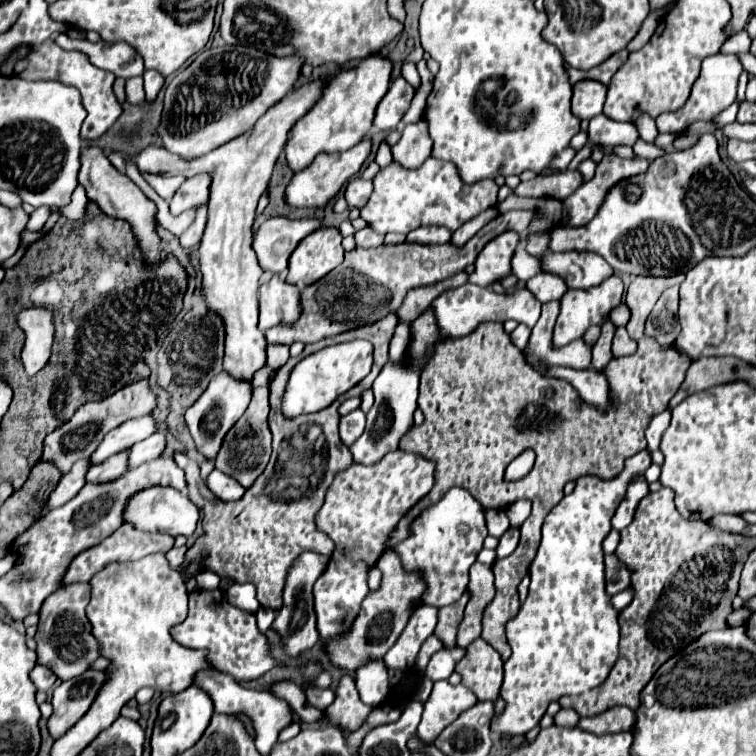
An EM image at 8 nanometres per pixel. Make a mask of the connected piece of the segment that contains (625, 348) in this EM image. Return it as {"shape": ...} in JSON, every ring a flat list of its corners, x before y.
{"shape":[[617,327,615,337,613,337,613,357,621,357,621,355,633,355,637,349,637,343,627,335,625,327]]}

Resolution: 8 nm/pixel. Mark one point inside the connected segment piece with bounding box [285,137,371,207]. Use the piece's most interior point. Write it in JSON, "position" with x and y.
{"position":[314,186]}

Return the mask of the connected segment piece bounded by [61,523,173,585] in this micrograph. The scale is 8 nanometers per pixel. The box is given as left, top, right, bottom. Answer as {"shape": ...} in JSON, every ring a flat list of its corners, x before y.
{"shape":[[123,523,115,533,111,533,107,539,103,539,103,543,79,553,73,563,69,563,63,579,61,579,61,585,71,585,71,583,77,583,77,581,91,581,91,577,101,571,107,563,121,563,121,561,135,561,135,559,141,559,149,553,167,553,169,549,173,547,173,539,169,535,163,535,163,533,149,533,149,531,139,531,135,529,135,525,131,523]]}

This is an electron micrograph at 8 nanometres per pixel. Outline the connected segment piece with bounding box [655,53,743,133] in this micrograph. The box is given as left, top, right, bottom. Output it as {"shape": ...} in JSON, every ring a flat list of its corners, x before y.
{"shape":[[715,53,709,55,707,59,703,59,701,65,701,75,693,84,691,97,687,101,685,107,681,107,675,113,663,113,659,115,657,121,657,129,659,133,675,133,675,131,683,131,687,125,698,120,711,120,718,115,725,107,729,107,735,101,735,93,737,93,737,81,739,75,743,73,741,61,737,55,725,55,725,53]]}

